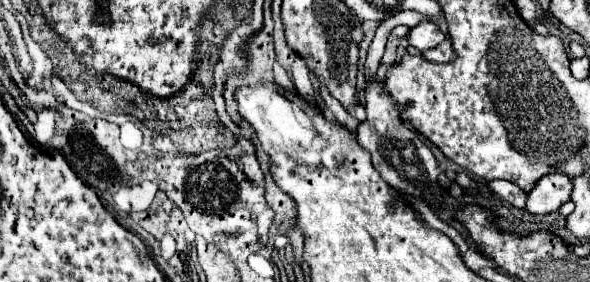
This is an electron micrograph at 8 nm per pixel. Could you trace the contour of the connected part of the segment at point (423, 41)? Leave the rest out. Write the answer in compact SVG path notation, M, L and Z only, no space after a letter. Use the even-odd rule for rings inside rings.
M422 22L418 26L414 26L408 34L408 44L422 50L434 48L444 40L444 34L440 32L440 28L434 22Z

